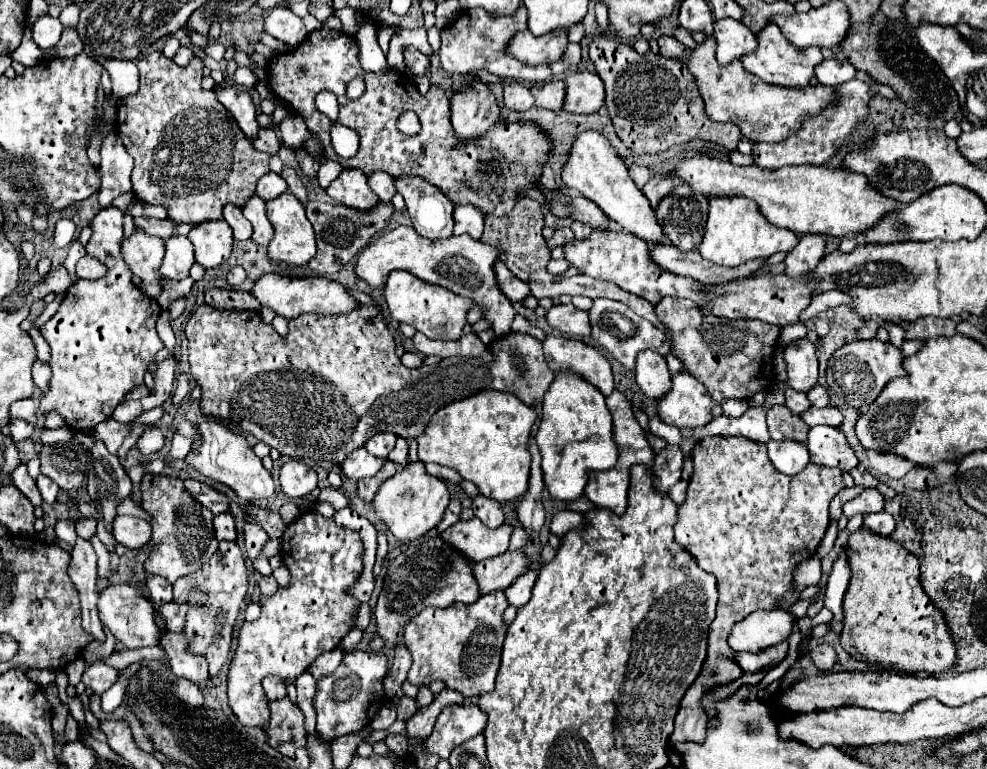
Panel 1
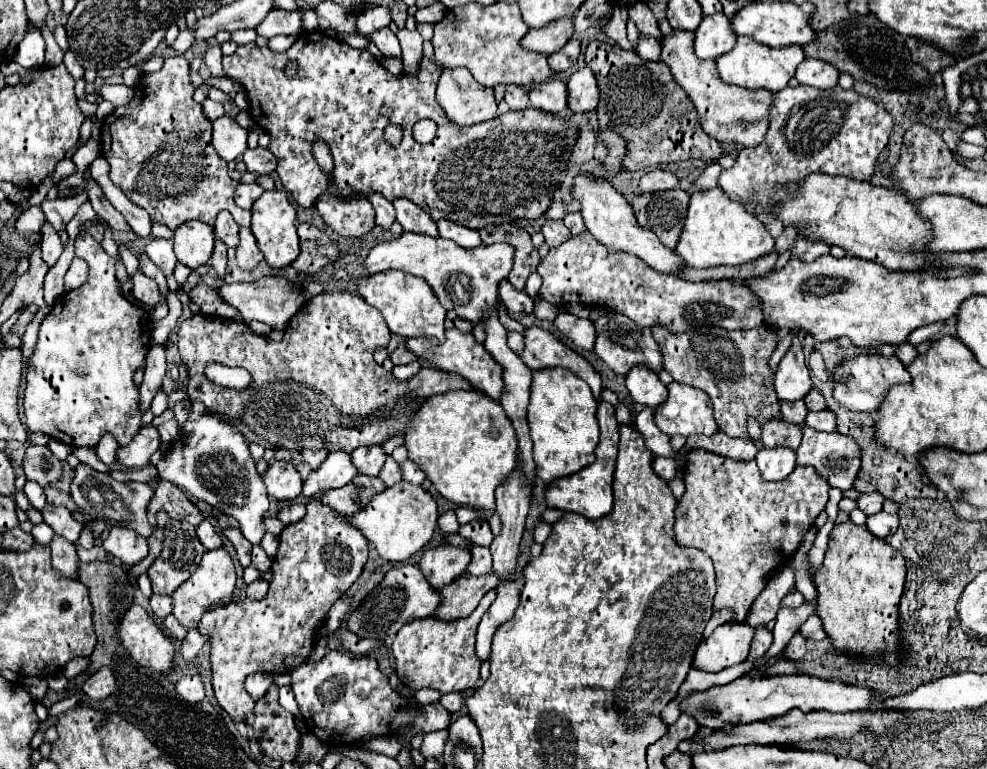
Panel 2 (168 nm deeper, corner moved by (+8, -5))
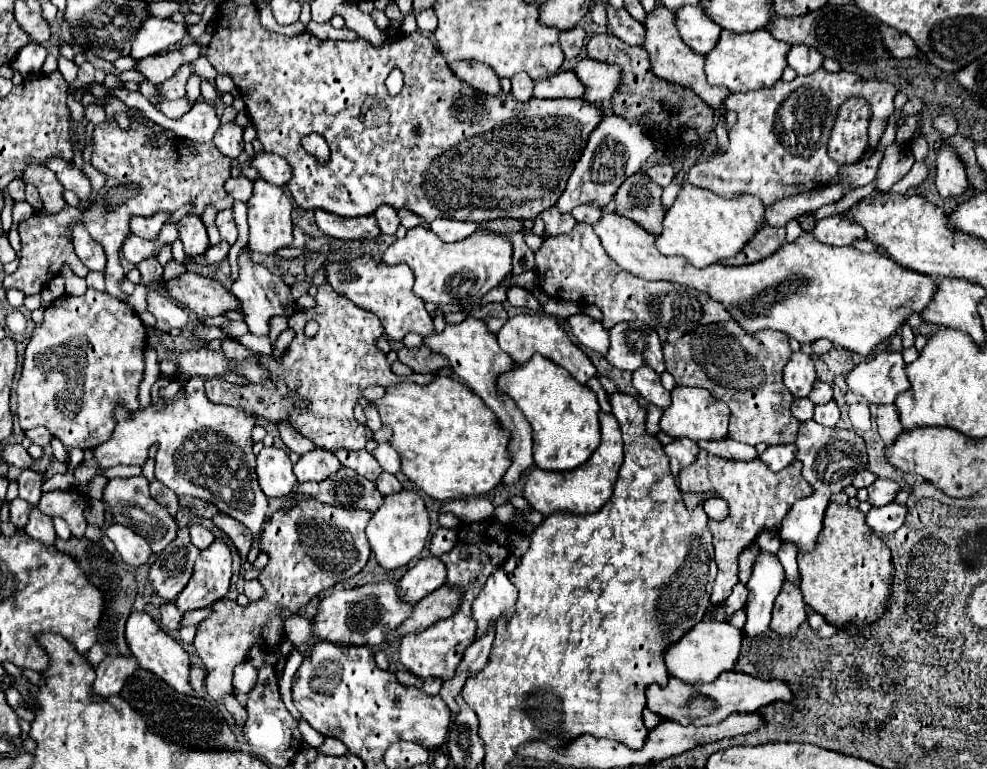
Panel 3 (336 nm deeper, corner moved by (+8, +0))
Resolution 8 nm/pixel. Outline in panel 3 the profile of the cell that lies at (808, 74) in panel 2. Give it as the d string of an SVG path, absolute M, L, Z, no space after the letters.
M795 44L787 52L787 66L801 76L813 74L817 68L821 68L821 64L823 64L823 56L811 46Z

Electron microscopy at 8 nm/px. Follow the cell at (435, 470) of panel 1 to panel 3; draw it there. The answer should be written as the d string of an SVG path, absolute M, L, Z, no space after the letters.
M379 444L371 454L381 464L383 470L387 470L391 474L397 474L399 472L399 454L389 444Z

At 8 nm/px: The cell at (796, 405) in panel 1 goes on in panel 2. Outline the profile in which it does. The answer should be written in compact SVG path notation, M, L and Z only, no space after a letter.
M781 401L781 419L793 425L803 425L807 407L803 401Z

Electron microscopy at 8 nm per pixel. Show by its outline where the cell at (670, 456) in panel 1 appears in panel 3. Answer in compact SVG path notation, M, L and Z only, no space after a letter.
M677 438L665 446L665 454L671 460L671 472L677 476L681 468L695 462L695 456L699 454L699 446L689 438Z

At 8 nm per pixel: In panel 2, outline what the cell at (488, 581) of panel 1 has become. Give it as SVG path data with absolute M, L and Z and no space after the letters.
M489 571L487 575L481 575L481 577L463 573L459 579L455 579L453 583L441 589L443 601L441 601L441 607L435 611L435 617L443 621L467 617L471 611L475 611L481 597L491 589L495 589L497 583L499 583L499 577L495 577L495 571Z

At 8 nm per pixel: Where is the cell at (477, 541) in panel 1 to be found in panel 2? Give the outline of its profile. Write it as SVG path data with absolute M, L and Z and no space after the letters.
M441 543L439 547L425 551L419 567L423 569L431 587L441 589L443 585L461 577L471 563L471 549L473 547L455 547L449 543Z

